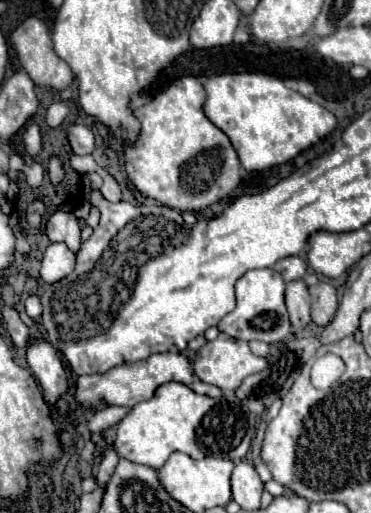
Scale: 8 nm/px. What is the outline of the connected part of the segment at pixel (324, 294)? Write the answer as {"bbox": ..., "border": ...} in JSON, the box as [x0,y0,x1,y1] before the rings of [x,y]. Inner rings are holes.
{"bbox":[310,282,338,326],"border":[[[318,282],[316,286],[310,286],[312,296],[312,320],[318,326],[326,326],[338,308],[338,296],[336,288],[328,282]]]}

